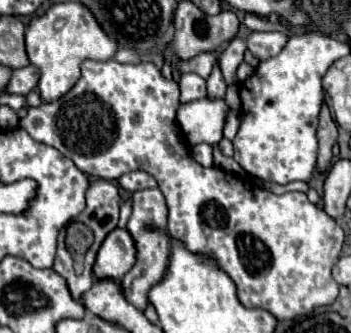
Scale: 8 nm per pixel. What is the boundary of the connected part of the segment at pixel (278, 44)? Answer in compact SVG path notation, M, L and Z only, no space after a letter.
M271 30L271 32L253 32L247 38L247 48L257 60L267 60L271 56L277 56L281 48L285 46L287 36L283 32Z

